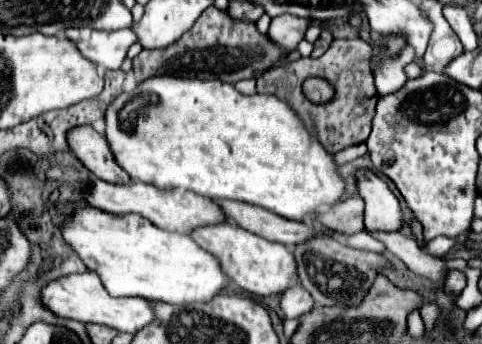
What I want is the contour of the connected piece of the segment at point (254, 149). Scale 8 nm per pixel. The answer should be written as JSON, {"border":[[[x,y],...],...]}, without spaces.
{"border":[[[154,76],[138,84],[134,92],[118,96],[106,112],[106,138],[118,164],[132,176],[160,190],[180,188],[212,200],[238,200],[266,208],[290,220],[304,220],[320,206],[340,202],[346,180],[316,136],[312,136],[294,108],[272,94],[240,94],[232,84],[220,80],[196,80]]]}

